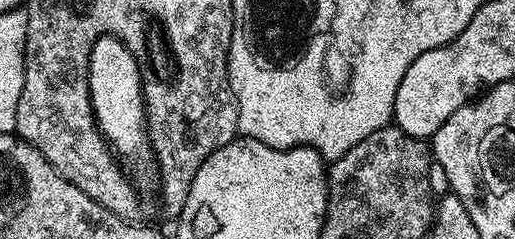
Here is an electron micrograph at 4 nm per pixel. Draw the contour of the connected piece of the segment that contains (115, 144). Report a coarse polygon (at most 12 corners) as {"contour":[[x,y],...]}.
{"contour":[[116,36],[91,47],[95,123],[139,172],[152,161],[143,79]]}

